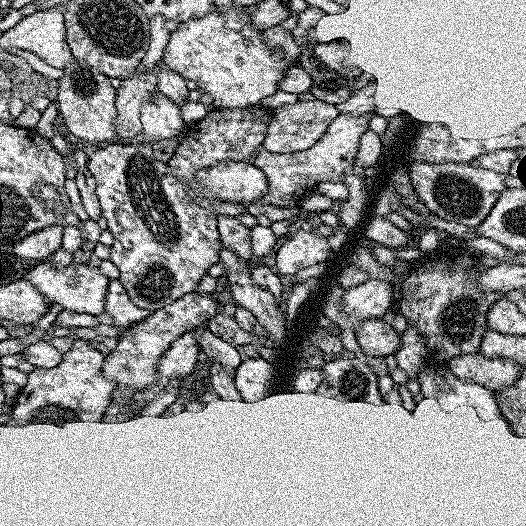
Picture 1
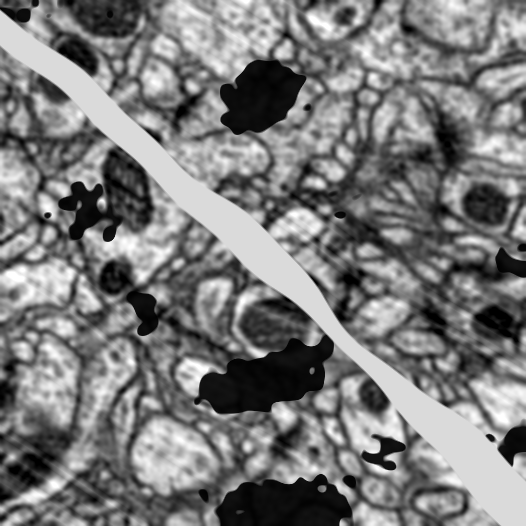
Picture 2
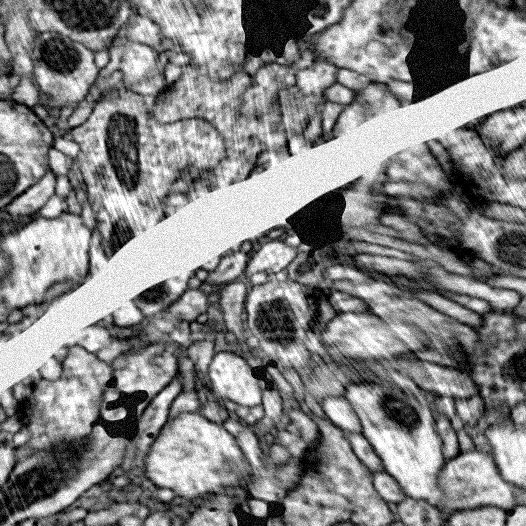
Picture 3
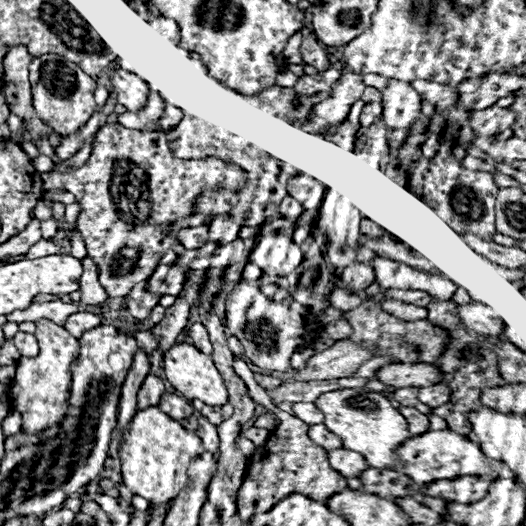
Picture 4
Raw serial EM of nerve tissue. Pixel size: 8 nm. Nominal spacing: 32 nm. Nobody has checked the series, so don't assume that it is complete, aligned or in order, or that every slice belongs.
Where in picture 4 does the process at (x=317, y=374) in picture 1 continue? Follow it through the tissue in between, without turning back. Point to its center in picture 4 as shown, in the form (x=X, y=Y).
(x=307, y=411)

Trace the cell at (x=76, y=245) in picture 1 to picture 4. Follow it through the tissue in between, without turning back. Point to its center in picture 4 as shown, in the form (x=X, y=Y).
(x=51, y=226)

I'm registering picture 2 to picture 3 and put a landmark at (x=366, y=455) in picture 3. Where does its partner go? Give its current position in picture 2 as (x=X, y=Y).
(x=335, y=435)

